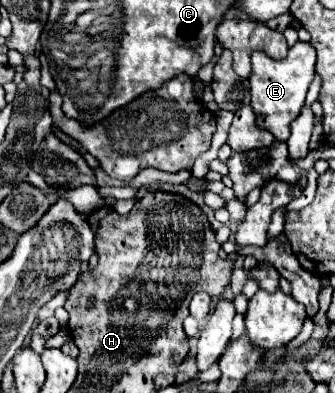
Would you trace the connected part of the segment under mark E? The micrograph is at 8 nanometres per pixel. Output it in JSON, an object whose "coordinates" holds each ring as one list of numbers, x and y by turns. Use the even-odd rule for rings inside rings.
{"coordinates":[[296,42,288,56,282,60,274,60,262,50,252,54,252,74,250,74,250,94,252,94,252,108,260,118,260,126,272,130,276,140,288,140,290,136,290,122,300,116,300,110,306,100,306,92,310,82,316,76,316,50,308,42]]}

